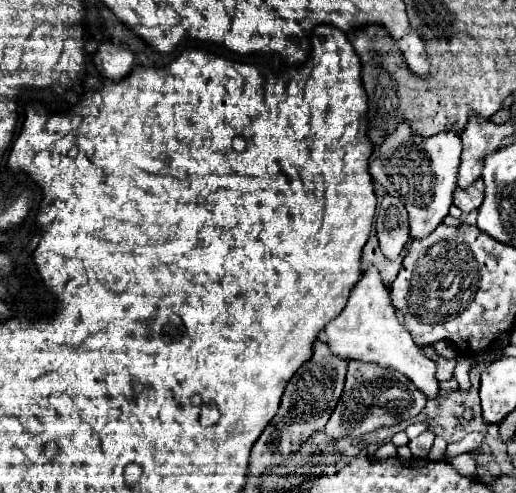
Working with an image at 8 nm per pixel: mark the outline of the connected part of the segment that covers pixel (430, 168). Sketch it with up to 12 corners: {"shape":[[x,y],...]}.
{"shape":[[403,122],[369,164],[407,208],[411,238],[449,214],[461,138]]}

